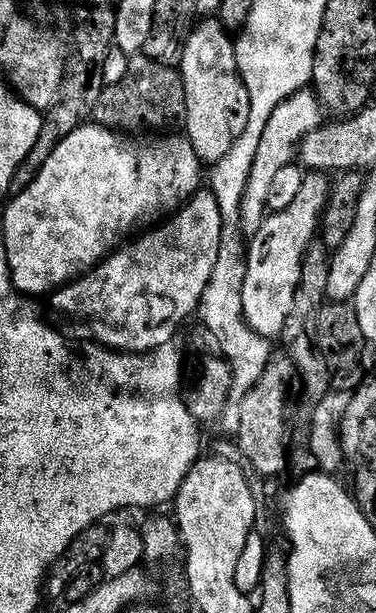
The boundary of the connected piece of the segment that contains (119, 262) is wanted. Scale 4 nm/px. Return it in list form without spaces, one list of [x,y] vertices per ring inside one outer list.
[[[209,191],[195,193],[169,219],[123,244],[78,280],[55,289],[49,298],[49,316],[53,324],[75,343],[93,343],[103,349],[112,349],[115,353],[150,353],[171,344],[178,328],[193,313],[195,316],[199,312],[202,296],[212,279],[212,271],[216,271],[216,259],[220,259],[222,227],[220,203],[216,203],[216,195]]]

